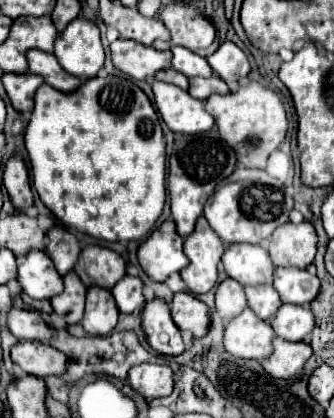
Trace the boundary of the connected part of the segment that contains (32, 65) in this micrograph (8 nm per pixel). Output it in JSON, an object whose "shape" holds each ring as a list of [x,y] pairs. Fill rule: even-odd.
{"shape":[[[28,50],[26,58],[28,58],[28,72],[42,76],[44,82],[50,84],[52,88],[56,88],[60,92],[72,92],[80,86],[80,78],[68,74],[58,64],[54,54],[40,52],[40,50]]]}

